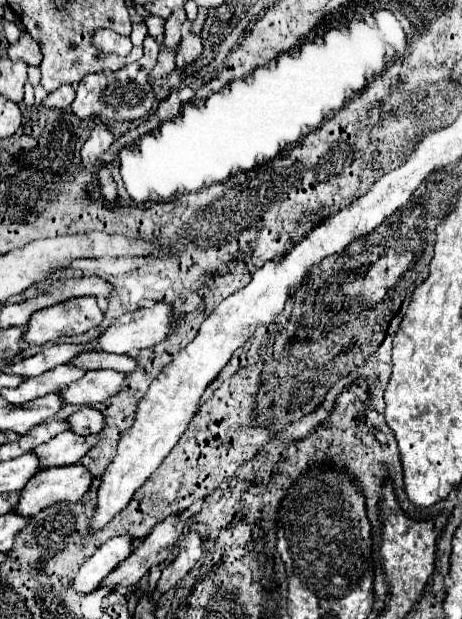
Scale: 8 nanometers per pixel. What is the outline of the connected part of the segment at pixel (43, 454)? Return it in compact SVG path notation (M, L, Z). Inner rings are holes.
M60 433L58 437L50 439L48 443L38 445L32 453L38 457L42 469L52 469L52 467L64 467L64 465L74 465L80 461L82 455L90 451L98 443L100 435L90 435L90 437L78 437L74 433Z

